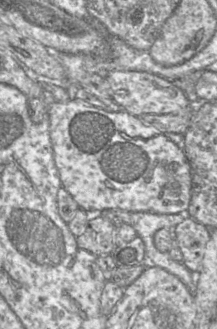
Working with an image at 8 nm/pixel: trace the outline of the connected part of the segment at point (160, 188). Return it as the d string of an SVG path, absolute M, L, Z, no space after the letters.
M75 98L53 101L48 109L54 161L62 187L79 207L94 214L107 209L159 214L186 213L191 200L191 166L184 149L165 133L124 110L109 112Z

